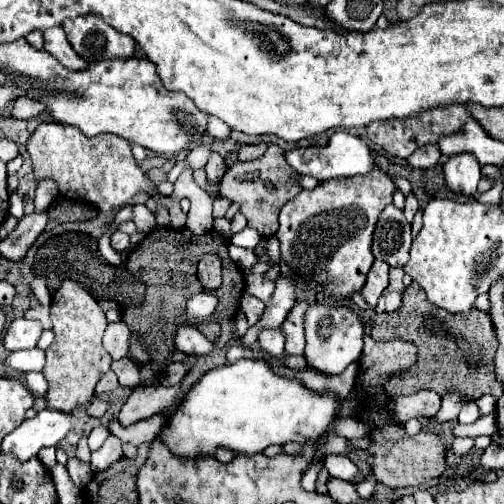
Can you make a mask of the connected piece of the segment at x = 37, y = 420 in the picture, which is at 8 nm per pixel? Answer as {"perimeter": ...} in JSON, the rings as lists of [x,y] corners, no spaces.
{"perimeter":[[[44,409],[34,419],[24,419],[12,433],[8,433],[2,441],[2,451],[14,453],[20,461],[28,461],[30,457],[40,457],[40,461],[52,469],[56,465],[54,447],[60,439],[74,427],[74,419],[68,413]]]}

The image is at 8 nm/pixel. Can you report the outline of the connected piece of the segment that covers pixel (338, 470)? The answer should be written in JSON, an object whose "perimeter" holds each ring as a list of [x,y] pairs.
{"perimeter":[[[334,455],[334,473],[332,475],[344,481],[362,481],[358,467],[350,459],[340,457],[340,455]]]}

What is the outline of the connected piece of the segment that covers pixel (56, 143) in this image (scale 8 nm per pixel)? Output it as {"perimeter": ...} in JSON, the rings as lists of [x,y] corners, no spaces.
{"perimeter":[[[42,123],[28,139],[28,153],[34,163],[36,181],[50,177],[58,183],[62,197],[92,203],[100,211],[126,205],[142,189],[144,173],[136,165],[128,141],[116,135],[86,137],[72,125]]]}

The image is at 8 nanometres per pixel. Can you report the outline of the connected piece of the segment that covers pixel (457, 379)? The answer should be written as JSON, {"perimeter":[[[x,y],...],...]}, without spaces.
{"perimeter":[[[412,283],[402,293],[400,309],[396,309],[394,313],[376,315],[370,333],[372,337],[386,339],[386,341],[390,339],[412,341],[420,349],[416,369],[400,377],[392,377],[392,381],[388,381],[386,391],[392,397],[410,395],[420,389],[432,389],[438,395],[458,391],[468,399],[478,399],[486,393],[498,399],[502,393],[502,385],[494,375],[494,353],[498,347],[496,331],[490,315],[476,307],[460,315],[448,313],[432,305],[426,299],[426,293],[420,289],[420,285]]]}

